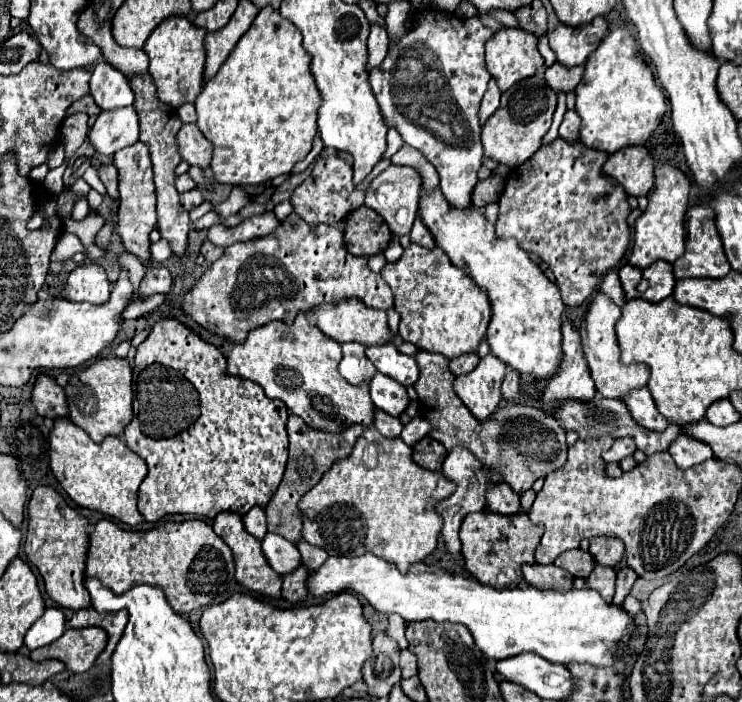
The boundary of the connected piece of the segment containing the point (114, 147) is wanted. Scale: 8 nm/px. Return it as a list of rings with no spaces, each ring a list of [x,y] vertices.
[[[134,106],[100,112],[88,130],[88,142],[96,152],[112,156],[138,140],[138,114]]]

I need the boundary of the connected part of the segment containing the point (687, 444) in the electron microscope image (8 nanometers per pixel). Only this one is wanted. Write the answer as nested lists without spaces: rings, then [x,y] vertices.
[[[684,434],[678,436],[678,440],[674,440],[674,444],[670,444],[668,452],[672,454],[672,458],[680,470],[692,468],[692,466],[702,464],[704,460],[712,458],[712,450],[708,444],[694,440],[690,436],[684,436]]]

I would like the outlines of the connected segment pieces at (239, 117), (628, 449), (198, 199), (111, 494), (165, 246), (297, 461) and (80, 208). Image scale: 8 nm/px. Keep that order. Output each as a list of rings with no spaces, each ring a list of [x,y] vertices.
[[[270,6],[262,8],[250,30],[242,36],[242,40],[238,40],[226,62],[220,66],[218,74],[206,82],[204,90],[196,98],[196,126],[214,144],[210,164],[214,180],[220,184],[248,186],[288,174],[292,166],[312,150],[312,140],[316,136],[316,112],[320,104],[322,96],[310,72],[310,54],[302,48],[302,34],[294,28],[294,24],[284,20],[278,10]]]
[[[618,438],[618,440],[614,442],[614,446],[612,446],[608,452],[604,452],[604,460],[606,460],[606,462],[620,462],[622,458],[632,456],[634,452],[636,452],[634,440],[630,440],[630,438]]]
[[[194,188],[194,190],[190,190],[190,192],[180,193],[179,196],[181,205],[183,208],[186,208],[188,212],[204,202],[204,196],[202,196],[202,192],[200,192],[198,188]]]
[[[58,418],[50,434],[50,468],[60,486],[78,506],[98,510],[128,526],[138,526],[140,522],[144,522],[136,504],[138,488],[148,474],[146,462],[138,458],[122,442],[122,438],[108,436],[102,444],[96,444],[82,428],[72,424],[68,418]]]
[[[161,238],[158,242],[151,244],[150,254],[152,254],[152,260],[160,264],[160,262],[164,262],[168,256],[172,256],[172,251],[169,243]]]
[[[294,414],[288,418],[288,436],[290,436],[290,458],[284,472],[284,480],[280,482],[276,494],[272,496],[270,504],[266,506],[268,516],[268,532],[274,532],[292,544],[298,544],[302,540],[302,512],[298,512],[298,500],[322,480],[324,472],[330,470],[330,466],[338,460],[344,460],[350,456],[356,438],[364,432],[362,426],[350,426],[342,434],[328,434],[320,430],[312,430],[306,426],[306,422]]]
[[[79,198],[76,200],[76,204],[74,204],[74,210],[72,210],[71,218],[72,220],[80,221],[84,219],[89,211],[89,204],[87,198]]]

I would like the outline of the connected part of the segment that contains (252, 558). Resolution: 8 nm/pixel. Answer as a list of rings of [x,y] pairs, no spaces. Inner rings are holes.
[[[222,512],[214,518],[214,532],[218,536],[222,536],[222,540],[232,548],[234,552],[234,562],[236,562],[236,582],[240,586],[244,586],[246,590],[252,590],[260,596],[268,596],[268,598],[280,598],[280,586],[282,586],[282,578],[270,568],[270,564],[266,562],[262,550],[260,550],[260,540],[256,540],[252,534],[248,534],[242,526],[242,516],[234,514],[234,512]]]

